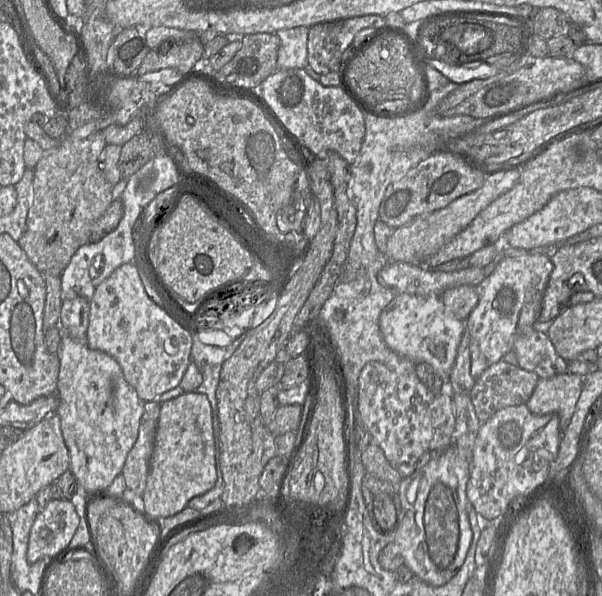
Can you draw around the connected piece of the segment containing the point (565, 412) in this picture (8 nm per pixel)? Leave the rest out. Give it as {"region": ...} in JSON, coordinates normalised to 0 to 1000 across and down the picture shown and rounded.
{"region":[[[947,624],[895,634],[872,680],[889,696],[925,695],[935,727],[953,693],[965,654],[967,634]]]}

